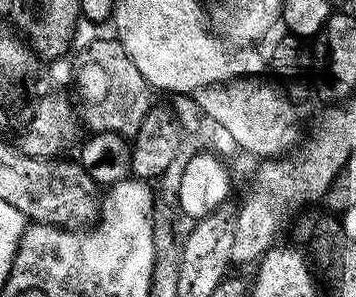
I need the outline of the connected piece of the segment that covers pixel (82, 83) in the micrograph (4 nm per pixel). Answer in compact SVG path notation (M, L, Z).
M110 39L111 41L95 41L92 45L87 45L79 53L79 58L75 61L75 89L79 92L79 97L77 95L77 110L81 118L82 124L87 125L91 128L90 132L92 134L96 133L118 133L120 137L124 139L130 139L135 135L135 129L141 123L141 119L145 119L145 115L153 108L153 101L151 101L151 96L153 96L153 90L150 85L148 85L145 75L141 75L141 71L137 71L137 67L133 67L133 59L129 59L129 55L125 55L125 47L121 47L121 43L118 39Z

